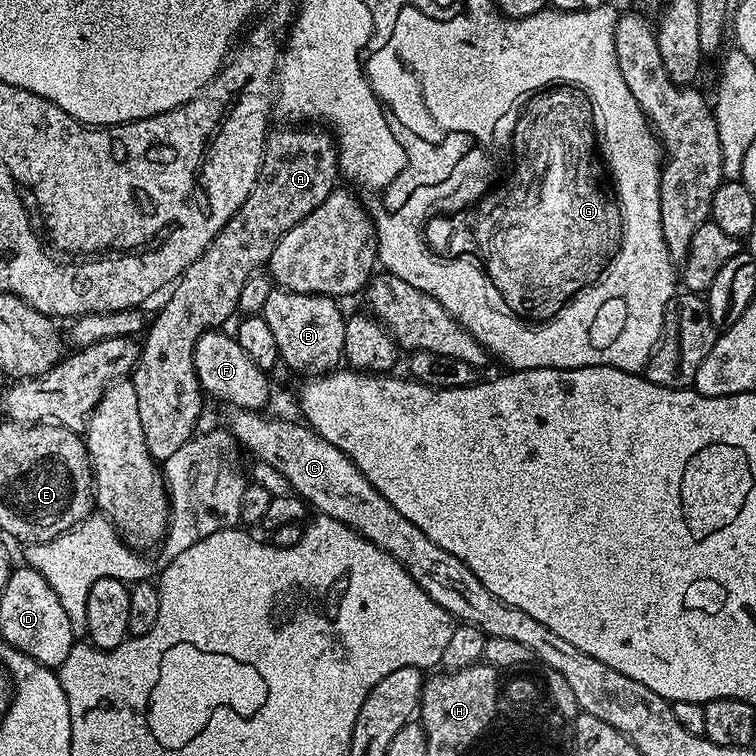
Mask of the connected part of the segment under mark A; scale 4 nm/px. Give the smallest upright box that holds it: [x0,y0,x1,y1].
[130,126,338,462]

